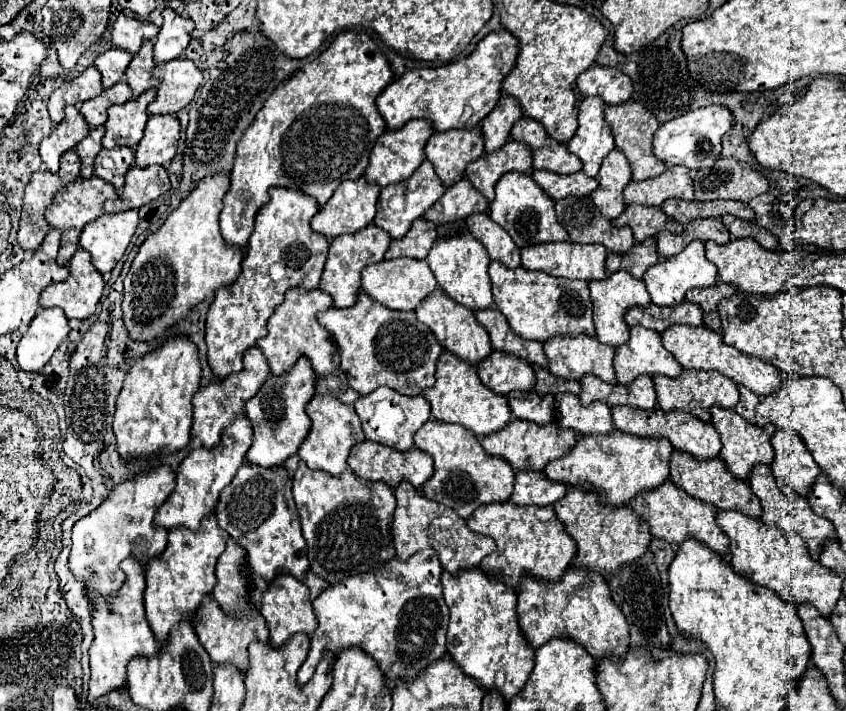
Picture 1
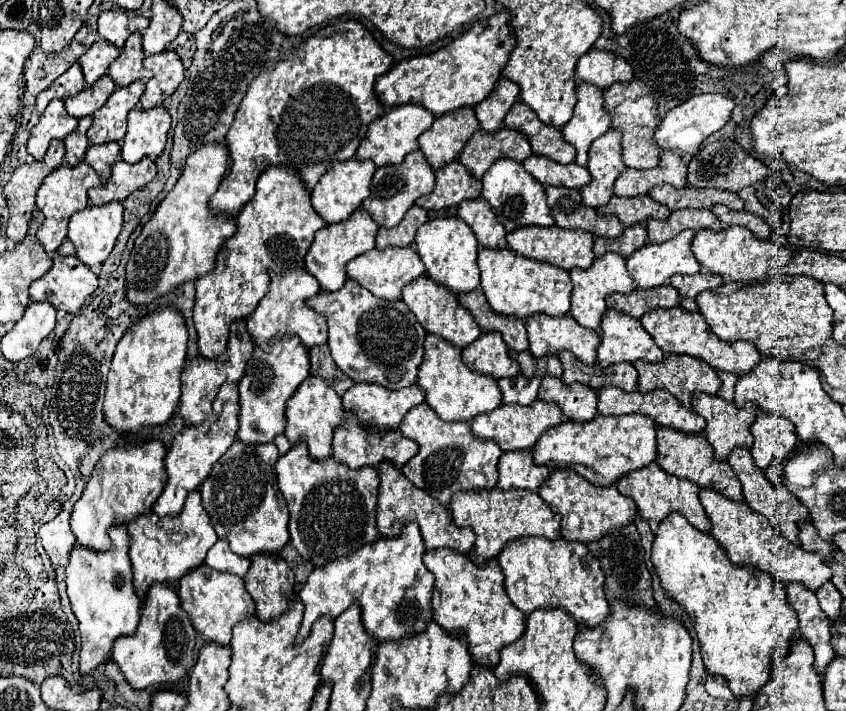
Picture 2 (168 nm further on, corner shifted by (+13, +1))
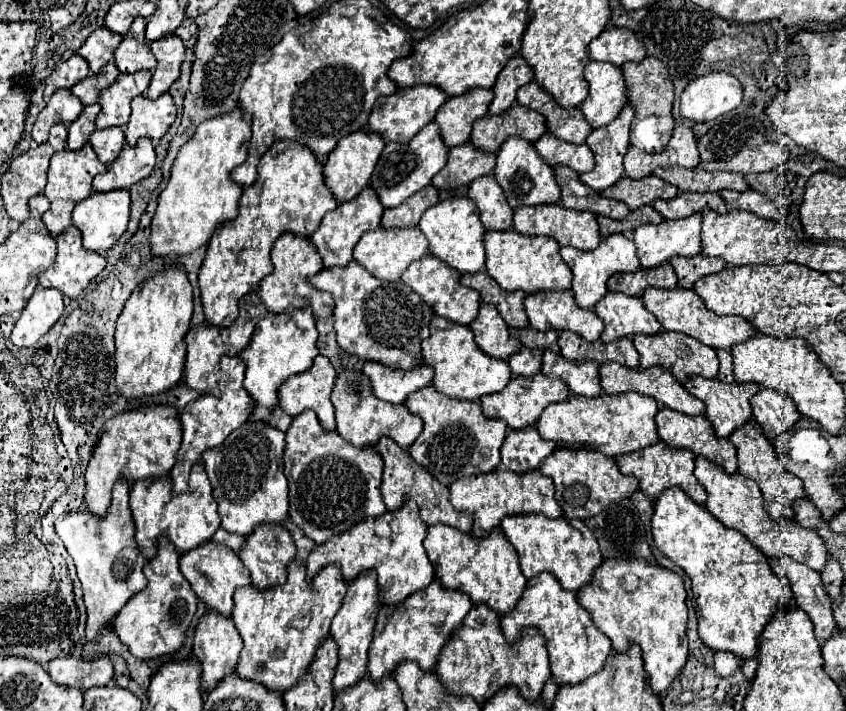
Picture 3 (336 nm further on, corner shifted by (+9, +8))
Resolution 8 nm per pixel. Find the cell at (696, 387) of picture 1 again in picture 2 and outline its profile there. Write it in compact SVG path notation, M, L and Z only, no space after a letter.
M670 354L664 360L660 360L658 364L650 364L644 360L636 360L634 362L636 370L638 370L638 390L640 392L650 392L656 388L664 388L668 392L672 392L682 406L690 408L690 400L694 392L706 392L706 394L716 394L722 386L718 374L714 368L710 368L704 360L696 360L694 356L678 356L678 354Z

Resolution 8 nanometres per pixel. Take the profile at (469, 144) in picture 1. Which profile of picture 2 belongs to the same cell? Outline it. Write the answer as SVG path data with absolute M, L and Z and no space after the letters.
M458 108L436 118L434 124L420 134L420 150L434 170L456 160L470 136L478 130L476 112L472 108Z

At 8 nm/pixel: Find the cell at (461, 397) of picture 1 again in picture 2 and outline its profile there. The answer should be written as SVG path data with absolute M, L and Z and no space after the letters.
M428 334L424 340L424 360L418 366L418 386L426 390L426 404L448 422L464 420L470 422L476 414L490 412L502 404L502 392L498 388L496 378L472 372L460 358L460 348L450 344L448 340Z

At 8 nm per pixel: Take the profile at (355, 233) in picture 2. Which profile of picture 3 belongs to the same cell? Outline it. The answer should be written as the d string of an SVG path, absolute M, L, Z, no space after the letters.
M364 187L364 191L354 197L348 203L340 203L334 211L326 213L320 227L316 229L316 233L310 237L310 241L314 243L318 255L322 257L322 263L326 269L332 267L346 267L352 261L352 249L358 243L358 239L366 233L366 231L374 231L380 227L380 219L382 219L384 207L380 205L374 189Z

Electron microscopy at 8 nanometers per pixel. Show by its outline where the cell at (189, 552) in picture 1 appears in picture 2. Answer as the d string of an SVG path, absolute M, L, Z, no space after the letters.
M190 492L186 498L184 510L174 516L156 516L154 512L146 516L138 516L130 524L126 524L130 534L130 560L134 568L134 588L136 594L144 600L152 582L170 582L178 586L178 580L192 568L198 568L208 552L218 540L208 512L202 508L200 492Z

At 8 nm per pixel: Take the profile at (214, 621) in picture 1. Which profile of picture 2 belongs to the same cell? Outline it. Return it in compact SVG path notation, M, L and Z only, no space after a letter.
M206 564L190 570L188 576L180 580L178 596L182 600L182 608L190 614L194 630L208 642L218 642L228 646L232 640L232 626L244 618L254 614L254 600L244 588L244 580L230 572L212 570Z

